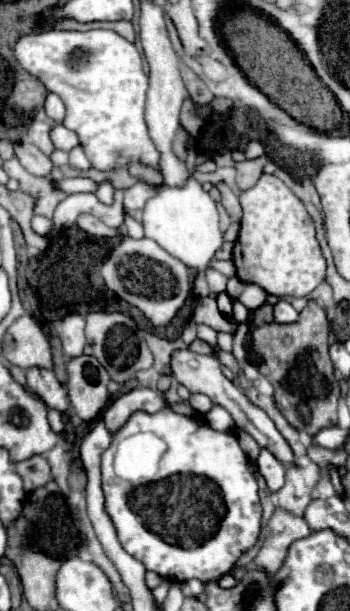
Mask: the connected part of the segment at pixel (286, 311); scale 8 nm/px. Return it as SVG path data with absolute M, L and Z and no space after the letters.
M279 300L279 304L275 306L275 322L293 324L297 322L297 318L299 318L299 312L287 300Z

